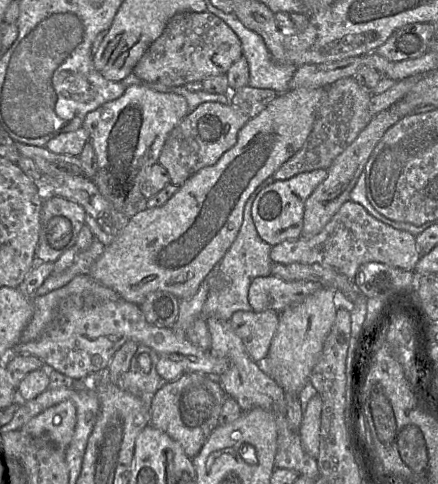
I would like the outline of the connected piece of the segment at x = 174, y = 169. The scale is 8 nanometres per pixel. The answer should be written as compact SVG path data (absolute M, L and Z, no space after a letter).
M217 101L201 104L189 113L170 132L158 160L168 173L170 184L180 188L200 170L216 164L236 144L238 133L248 120L232 104Z

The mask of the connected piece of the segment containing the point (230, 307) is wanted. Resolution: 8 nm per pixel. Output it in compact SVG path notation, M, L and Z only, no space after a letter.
M252 194L245 204L243 223L239 233L218 264L219 279L226 281L226 286L216 292L211 292L203 305L202 317L213 317L229 321L237 311L252 311L248 300L249 287L252 281L258 277L270 276L273 261L270 258L271 246L264 242L257 233L252 219L252 204L257 194Z

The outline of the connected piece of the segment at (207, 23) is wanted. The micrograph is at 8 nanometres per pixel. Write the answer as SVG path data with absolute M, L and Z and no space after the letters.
M181 12L167 22L162 34L134 66L132 74L147 83L184 86L226 74L242 56L239 37L222 19L209 12Z

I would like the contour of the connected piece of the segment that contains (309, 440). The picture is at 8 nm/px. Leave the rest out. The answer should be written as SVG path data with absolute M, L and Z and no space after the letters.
M317 393L308 403L299 429L304 451L315 459L319 455L322 405L322 399Z

